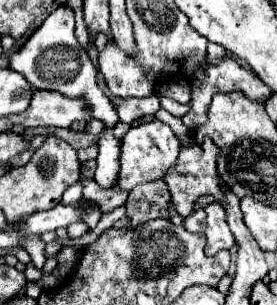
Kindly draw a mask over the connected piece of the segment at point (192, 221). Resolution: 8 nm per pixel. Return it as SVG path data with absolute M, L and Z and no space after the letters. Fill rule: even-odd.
M196 205L196 211L192 215L188 215L188 217L184 217L182 227L188 233L204 233L204 227L206 227L206 211L204 211L204 207Z

